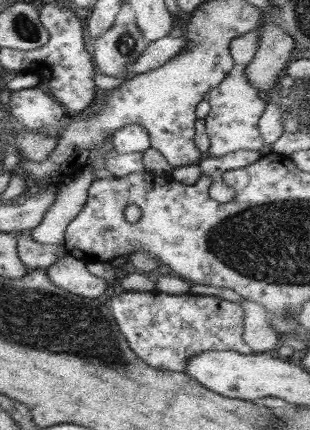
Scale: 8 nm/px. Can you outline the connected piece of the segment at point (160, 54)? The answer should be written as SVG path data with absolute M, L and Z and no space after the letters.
M185 35L182 37L167 36L149 42L145 51L137 58L137 61L126 67L129 71L127 77L161 67L164 63L167 63L168 59L180 54L188 46L188 43L189 40L185 38Z

